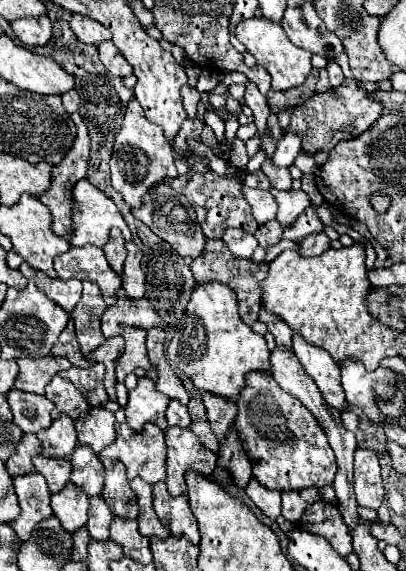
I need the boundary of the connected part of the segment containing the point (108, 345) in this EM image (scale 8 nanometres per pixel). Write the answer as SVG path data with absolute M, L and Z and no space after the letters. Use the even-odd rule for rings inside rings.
M111 337L107 339L101 347L97 347L95 351L91 351L91 355L87 355L89 359L97 361L97 363L103 363L105 365L105 379L103 379L103 385L107 389L107 395L111 401L115 401L115 361L119 359L119 355L123 353L123 337Z

